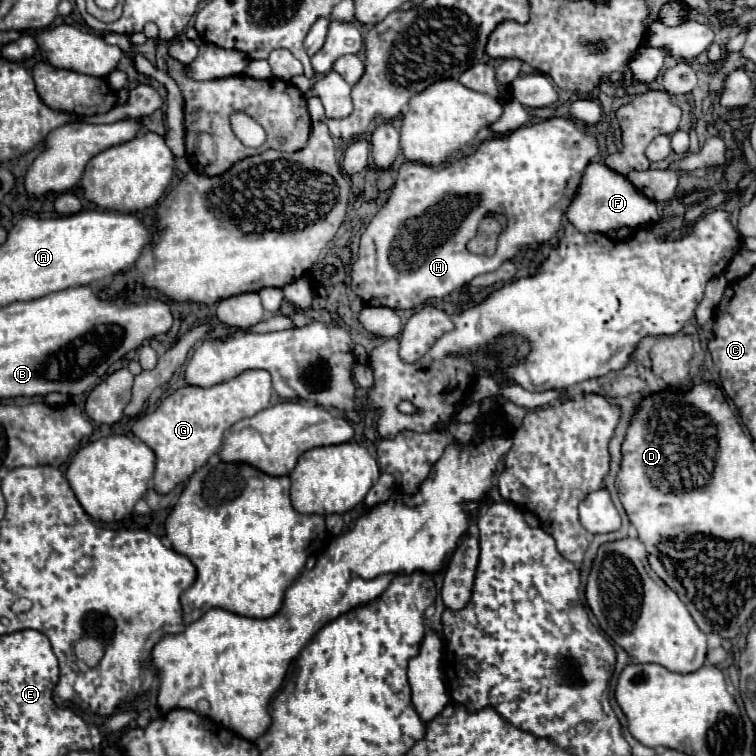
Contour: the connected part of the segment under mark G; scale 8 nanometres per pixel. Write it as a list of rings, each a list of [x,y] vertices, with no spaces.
[[[246,370],[232,380],[214,384],[210,388],[182,386],[172,392],[152,412],[136,420],[132,426],[134,436],[144,440],[156,454],[154,490],[168,494],[176,484],[190,478],[210,456],[222,448],[224,432],[242,418],[254,416],[270,404],[272,380],[266,370]]]

